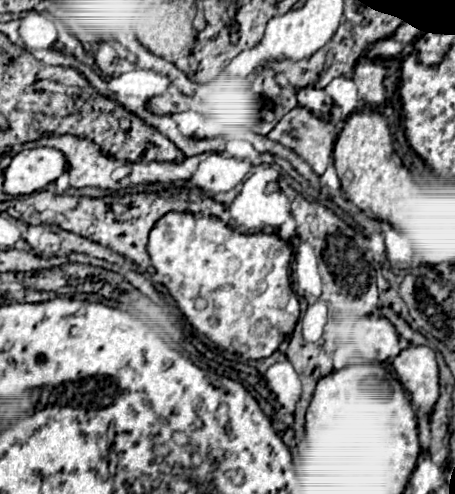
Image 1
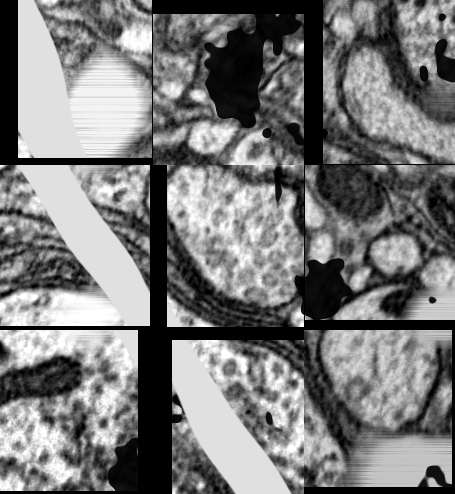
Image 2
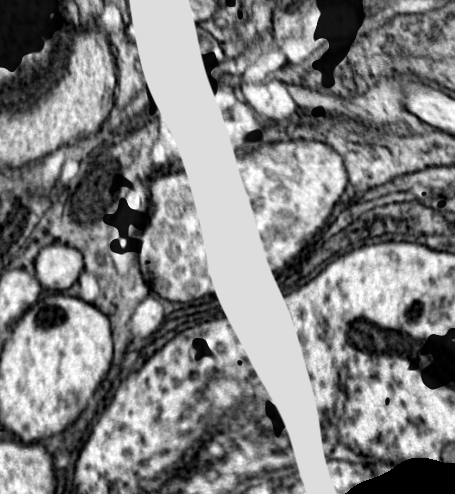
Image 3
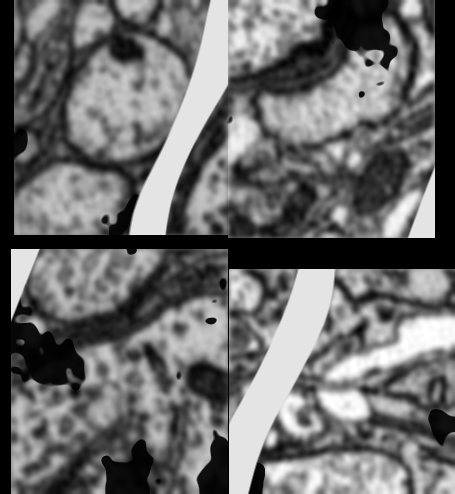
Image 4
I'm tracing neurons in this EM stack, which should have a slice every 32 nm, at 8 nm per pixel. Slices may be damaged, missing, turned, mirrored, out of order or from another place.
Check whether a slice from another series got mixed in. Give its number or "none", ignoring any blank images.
none

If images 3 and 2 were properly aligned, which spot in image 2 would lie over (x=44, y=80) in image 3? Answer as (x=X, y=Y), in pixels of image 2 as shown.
(x=418, y=87)

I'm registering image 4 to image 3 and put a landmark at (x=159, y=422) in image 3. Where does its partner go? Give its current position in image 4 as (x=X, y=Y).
(x=42, y=434)

